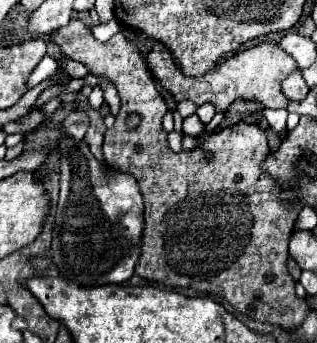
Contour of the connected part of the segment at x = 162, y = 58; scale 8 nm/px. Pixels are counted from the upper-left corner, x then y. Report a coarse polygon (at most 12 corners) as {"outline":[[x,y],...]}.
{"outline":[[154,42],[148,66],[176,98],[218,112],[238,98],[286,108],[282,80],[298,64],[258,44],[198,78]]}

